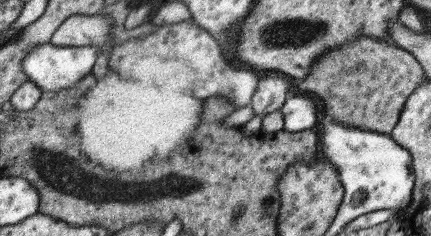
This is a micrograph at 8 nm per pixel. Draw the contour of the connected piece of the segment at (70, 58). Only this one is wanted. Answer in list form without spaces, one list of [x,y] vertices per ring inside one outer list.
[[[43,43],[35,45],[27,51],[27,55],[21,59],[21,68],[27,74],[29,81],[34,82],[43,91],[59,91],[73,87],[77,81],[93,70],[97,58],[97,47],[93,45],[82,47],[60,47],[54,44]]]

